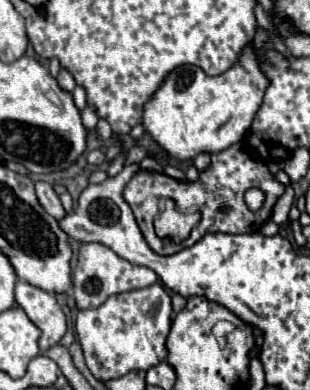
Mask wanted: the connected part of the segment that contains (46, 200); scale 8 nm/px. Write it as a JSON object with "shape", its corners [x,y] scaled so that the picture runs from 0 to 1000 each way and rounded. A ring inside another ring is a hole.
{"shape":[[[113,467],[113,487],[119,487],[119,508],[126,508],[132,528],[145,533],[145,544],[158,544],[184,564],[197,564],[197,559],[216,554],[210,533],[203,533],[190,503],[171,492],[165,472],[152,472],[152,467]]]}

